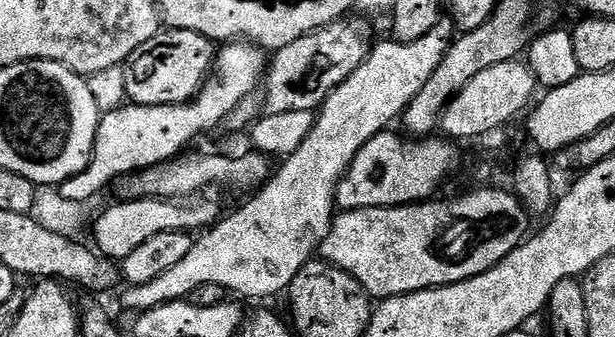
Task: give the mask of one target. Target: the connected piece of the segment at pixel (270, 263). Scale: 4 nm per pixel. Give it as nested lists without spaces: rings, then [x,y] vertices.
[[[443,20],[428,32],[428,36],[420,36],[420,40],[396,42],[387,40],[371,49],[370,55],[326,98],[326,103],[317,111],[312,132],[281,163],[282,166],[273,171],[272,177],[250,198],[239,210],[230,215],[219,217],[213,226],[201,231],[194,238],[194,247],[180,264],[168,268],[164,276],[156,276],[156,280],[148,280],[148,284],[129,287],[122,302],[133,312],[151,310],[165,302],[180,302],[189,299],[191,292],[200,288],[200,284],[220,284],[231,295],[242,298],[266,298],[269,294],[289,291],[292,280],[296,280],[296,272],[304,268],[319,253],[322,242],[328,236],[330,226],[336,217],[336,195],[340,180],[345,176],[347,168],[356,160],[356,152],[372,140],[372,136],[383,133],[390,121],[401,119],[406,106],[428,84],[432,72],[440,66],[440,60],[446,54],[447,45],[456,37],[456,26],[453,21]]]

